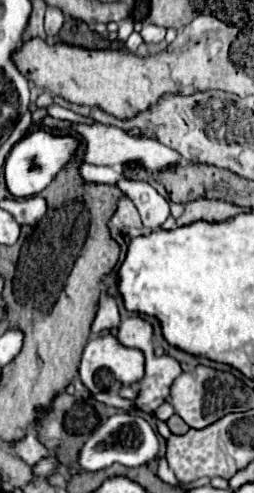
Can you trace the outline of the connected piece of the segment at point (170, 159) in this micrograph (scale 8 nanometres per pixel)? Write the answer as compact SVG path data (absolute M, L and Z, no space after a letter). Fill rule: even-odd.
M48 117L42 121L44 127L58 127L58 129L76 129L76 133L80 135L82 143L84 143L84 161L86 163L94 163L94 165L122 165L122 163L128 163L128 161L140 161L144 165L146 171L160 171L172 163L178 163L180 161L180 155L174 151L174 149L168 149L164 147L162 143L154 141L154 139L134 139L134 137L128 137L122 129L116 129L116 127L104 127L100 123L88 127L88 125L72 125L70 121L60 121L60 119L54 119L54 117Z

